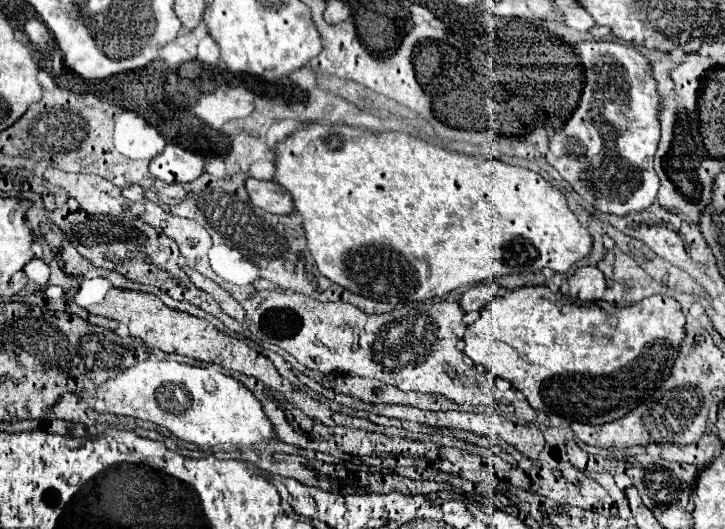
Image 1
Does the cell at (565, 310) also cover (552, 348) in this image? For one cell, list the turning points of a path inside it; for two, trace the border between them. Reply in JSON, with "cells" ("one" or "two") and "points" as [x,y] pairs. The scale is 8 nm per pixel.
{"cells":"one","points":[[569,316],[559,332],[562,352]]}

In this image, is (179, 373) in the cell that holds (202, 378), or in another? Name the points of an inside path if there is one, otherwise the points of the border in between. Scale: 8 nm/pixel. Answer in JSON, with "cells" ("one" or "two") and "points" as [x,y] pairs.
{"cells":"one","points":[[191,375]]}

